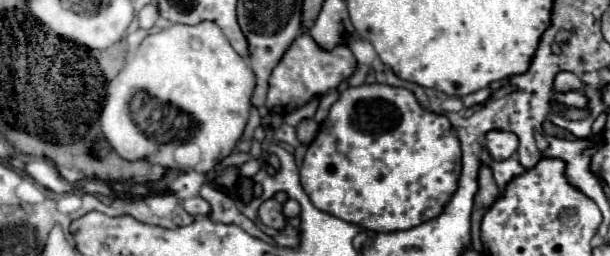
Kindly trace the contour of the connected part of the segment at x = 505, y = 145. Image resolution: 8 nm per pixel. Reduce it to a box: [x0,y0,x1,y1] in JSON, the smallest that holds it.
[486,131,518,161]

